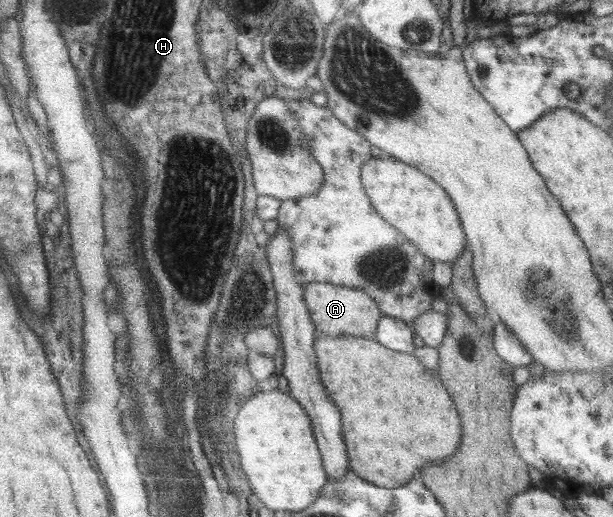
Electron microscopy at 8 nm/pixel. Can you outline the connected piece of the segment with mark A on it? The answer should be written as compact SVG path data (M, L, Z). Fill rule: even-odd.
M314 282L306 285L306 301L310 306L314 323L319 334L332 337L371 337L378 330L378 322L383 316L374 298L365 290L334 285L326 282Z

